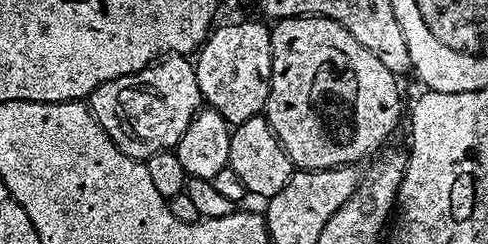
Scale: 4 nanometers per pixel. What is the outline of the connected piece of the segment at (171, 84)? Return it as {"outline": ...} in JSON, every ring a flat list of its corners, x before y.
{"outline":[[163,56,154,64,141,69,139,73,124,75,120,79,96,87,88,98,90,113,112,139,112,143,116,143,120,151,124,151,124,155,145,161,146,158,156,155,156,151,174,149,180,143,184,131,188,131,192,119,204,105,194,67,195,62,185,56]]}

